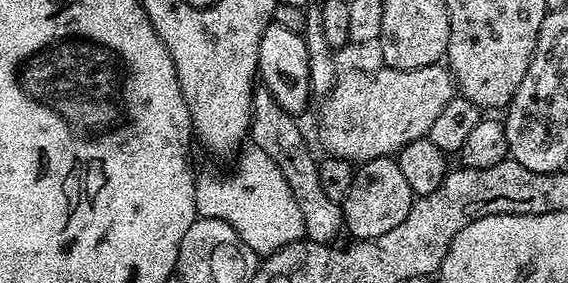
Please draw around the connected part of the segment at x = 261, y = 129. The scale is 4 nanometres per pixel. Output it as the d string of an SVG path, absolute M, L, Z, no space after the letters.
M266 89L256 90L251 105L250 142L265 157L269 157L281 169L281 177L289 181L289 189L293 189L293 197L297 209L301 209L301 221L305 221L305 235L312 243L334 244L339 230L344 230L343 208L340 204L329 201L324 187L321 185L321 173L316 156L311 156L307 148L307 139L299 128L300 120L289 114L273 98Z

